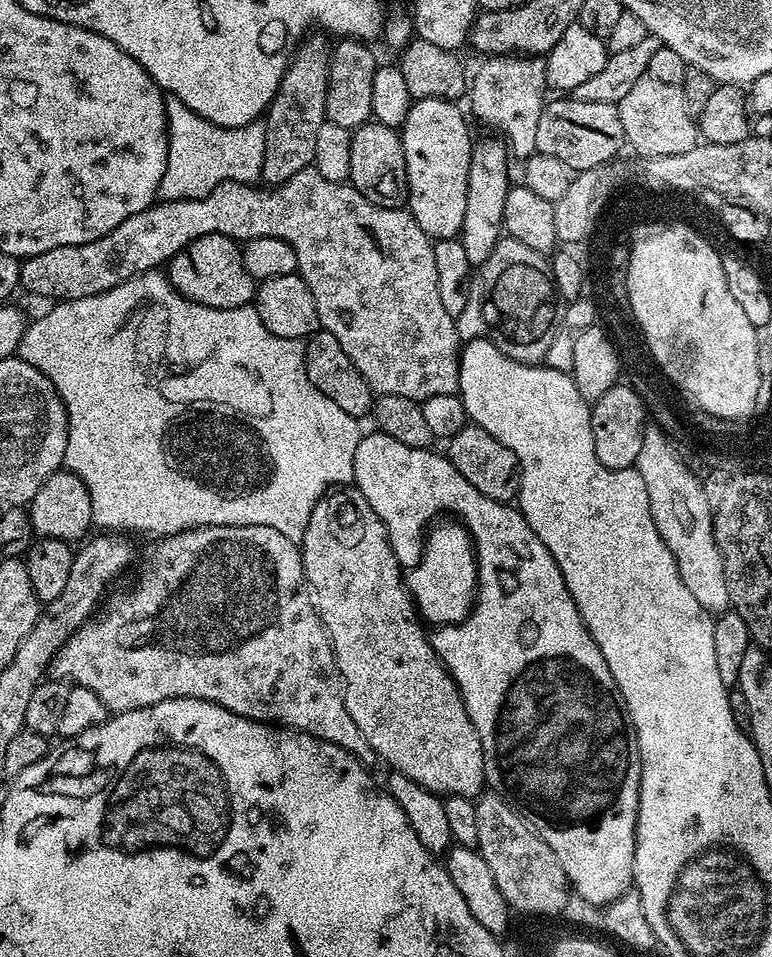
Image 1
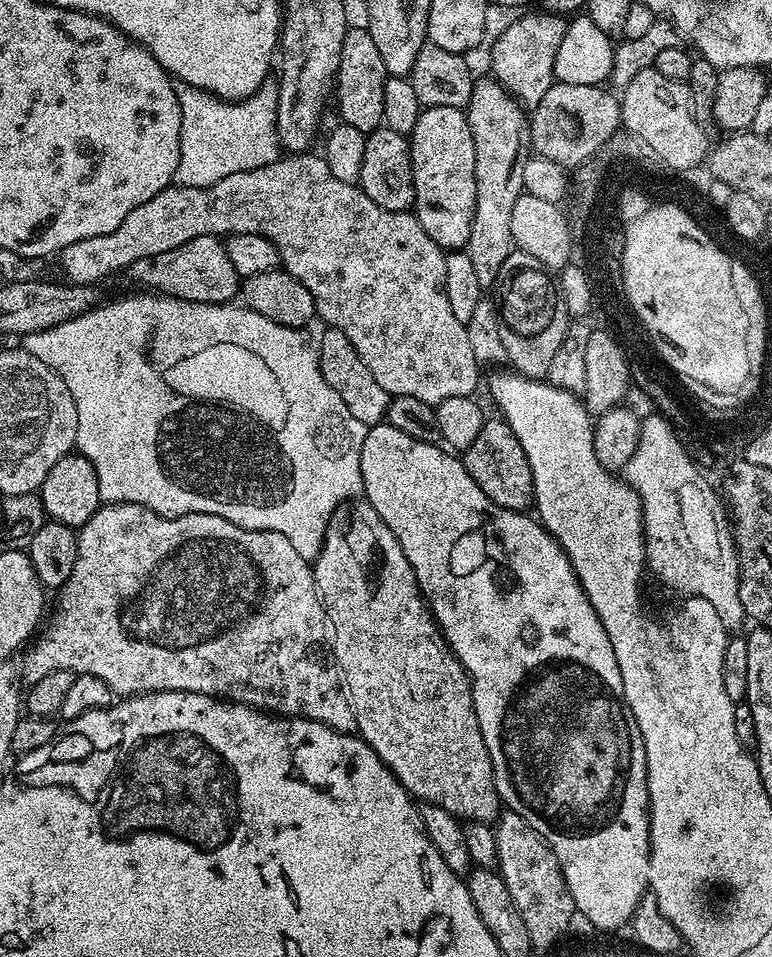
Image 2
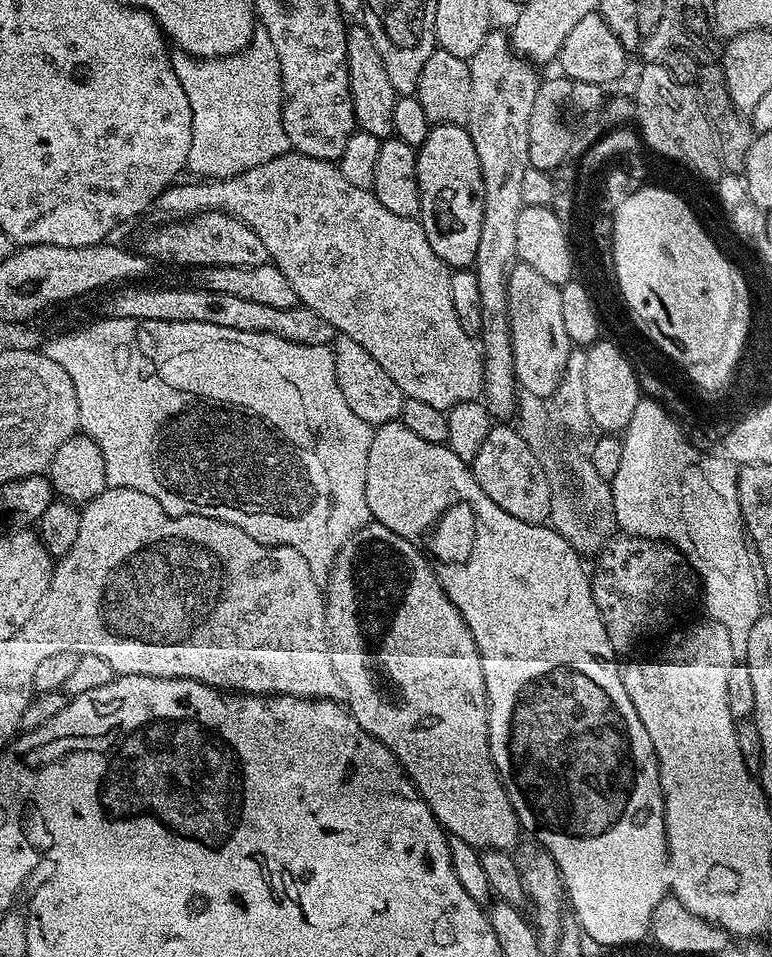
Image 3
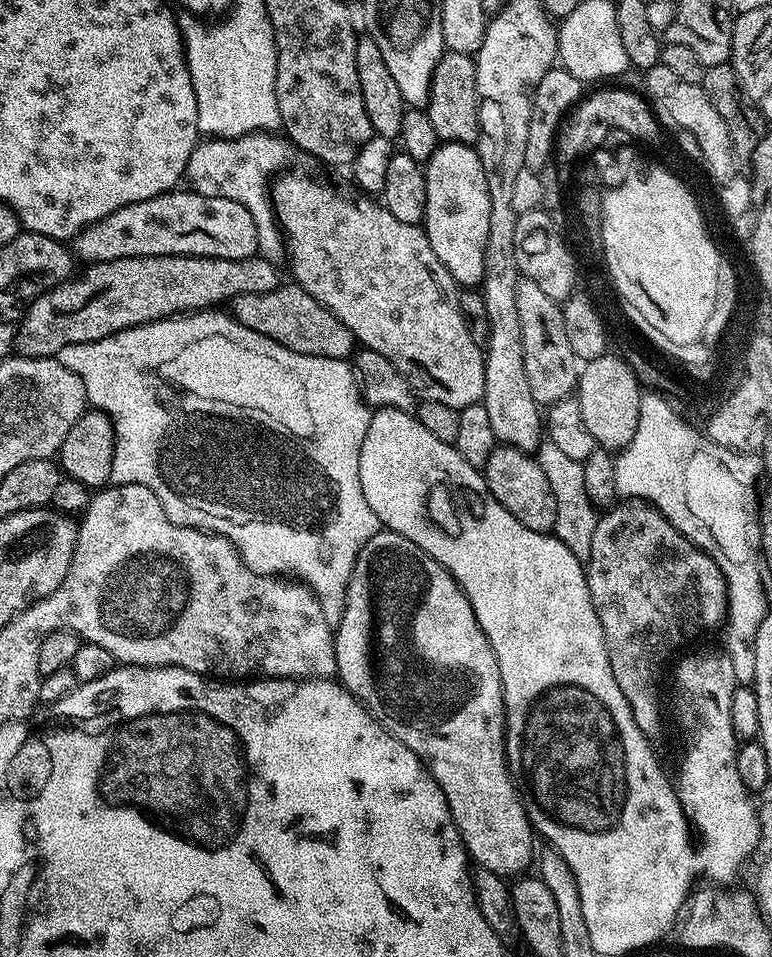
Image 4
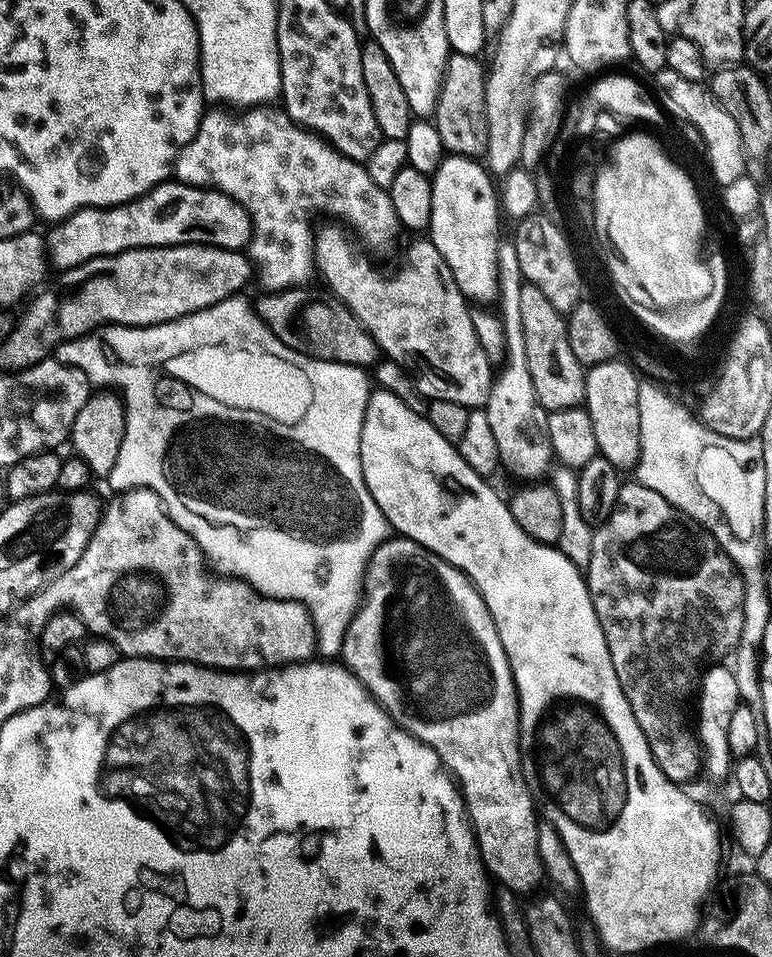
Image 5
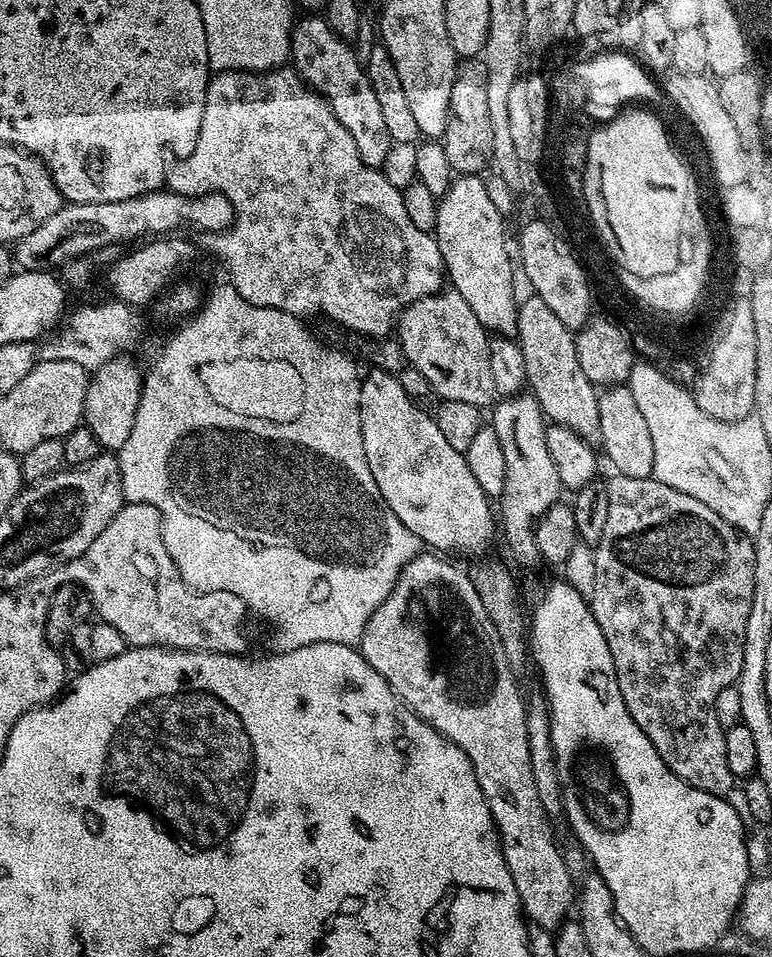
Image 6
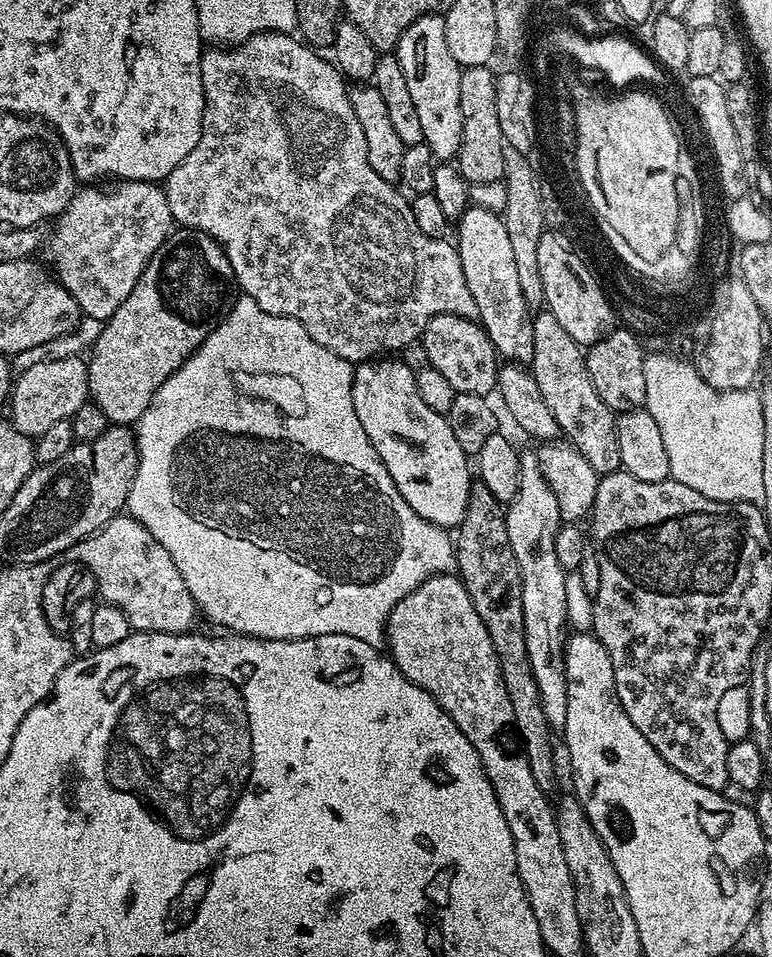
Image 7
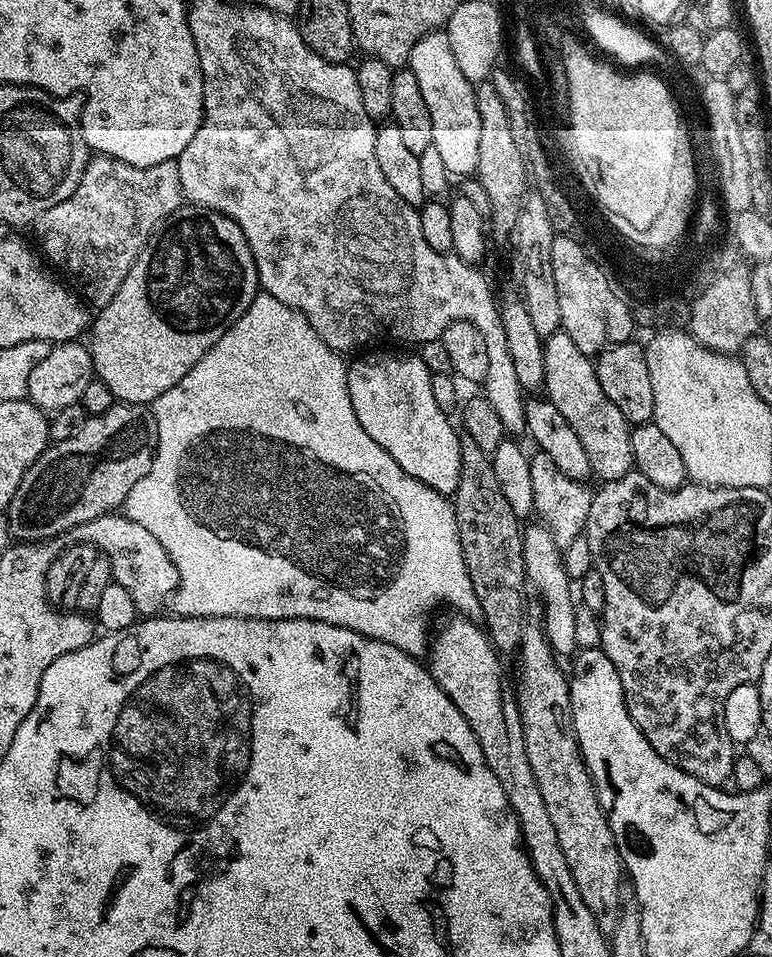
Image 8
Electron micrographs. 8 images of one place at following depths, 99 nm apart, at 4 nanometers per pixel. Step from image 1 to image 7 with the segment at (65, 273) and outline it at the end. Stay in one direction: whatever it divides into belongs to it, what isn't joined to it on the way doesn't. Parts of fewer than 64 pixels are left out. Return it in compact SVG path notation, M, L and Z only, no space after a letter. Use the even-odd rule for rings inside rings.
M438 314L434 318L430 318L422 342L426 346L430 367L438 370L438 374L444 375L446 382L450 382L450 386L456 393L465 392L466 394L491 397L497 391L496 370L498 357L496 348L490 342L486 330L475 319L466 316L455 316L454 314Z

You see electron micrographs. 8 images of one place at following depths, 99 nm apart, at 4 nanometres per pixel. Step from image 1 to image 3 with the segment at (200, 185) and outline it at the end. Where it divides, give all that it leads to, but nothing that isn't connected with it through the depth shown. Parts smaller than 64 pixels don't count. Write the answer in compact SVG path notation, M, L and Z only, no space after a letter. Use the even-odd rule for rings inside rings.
M257 31L252 43L232 56L197 58L176 50L171 53L171 57L174 74L178 74L178 82L182 82L182 90L186 90L186 98L190 102L192 141L187 171L196 175L193 177L207 178L209 181L223 180L226 176L237 176L247 168L258 166L289 151L280 109L278 54L274 54L274 46L266 33Z

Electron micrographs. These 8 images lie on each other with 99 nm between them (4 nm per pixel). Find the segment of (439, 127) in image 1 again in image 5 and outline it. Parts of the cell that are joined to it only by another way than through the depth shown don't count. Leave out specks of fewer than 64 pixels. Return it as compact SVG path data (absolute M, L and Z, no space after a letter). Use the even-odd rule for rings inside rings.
M449 155L431 178L434 206L428 232L432 244L446 258L446 266L450 266L450 274L454 274L464 299L480 306L491 305L491 300L493 303L500 295L498 250L502 243L502 213L497 185L479 159L467 156Z

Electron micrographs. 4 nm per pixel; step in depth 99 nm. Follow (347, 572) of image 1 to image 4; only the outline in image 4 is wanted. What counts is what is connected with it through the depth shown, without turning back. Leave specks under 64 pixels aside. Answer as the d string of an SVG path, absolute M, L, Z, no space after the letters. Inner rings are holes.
M387 530L373 531L370 542L366 542L366 546L362 546L362 550L356 555L354 570L350 574L348 588L345 590L344 613L340 616L340 623L335 625L334 639L336 642L336 676L339 683L343 684L367 708L369 714L394 739L402 742L402 746L406 746L419 760L424 761L448 802L448 809L454 818L456 829L460 831L460 837L469 857L479 867L494 870L494 874L505 878L516 878L527 873L534 864L534 856L532 858L534 829L528 820L524 804L520 801L520 789L517 788L514 777L508 773L508 759L504 749L504 691L498 670L498 658L482 626L478 626L478 618L466 594L461 590L460 583L440 563L430 558L430 554L414 546L410 538Z

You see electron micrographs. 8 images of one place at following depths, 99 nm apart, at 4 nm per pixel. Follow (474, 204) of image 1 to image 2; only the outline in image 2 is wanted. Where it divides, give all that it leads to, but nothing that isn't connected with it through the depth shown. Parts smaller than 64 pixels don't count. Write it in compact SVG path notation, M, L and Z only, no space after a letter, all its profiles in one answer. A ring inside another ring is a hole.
M487 78L488 80L477 79L472 86L472 97L466 109L466 119L470 126L470 134L474 138L474 178L476 179L476 205L474 206L474 222L470 226L470 238L466 245L466 250L470 254L470 263L473 264L474 270L478 270L478 278L481 285L488 286L493 283L498 274L498 270L502 270L502 262L506 262L506 258L514 251L512 235L510 234L510 218L514 214L514 202L518 202L518 198L524 192L522 186L522 170L518 166L521 163L520 147L526 144L526 112L519 100L512 93L507 92L495 78Z

